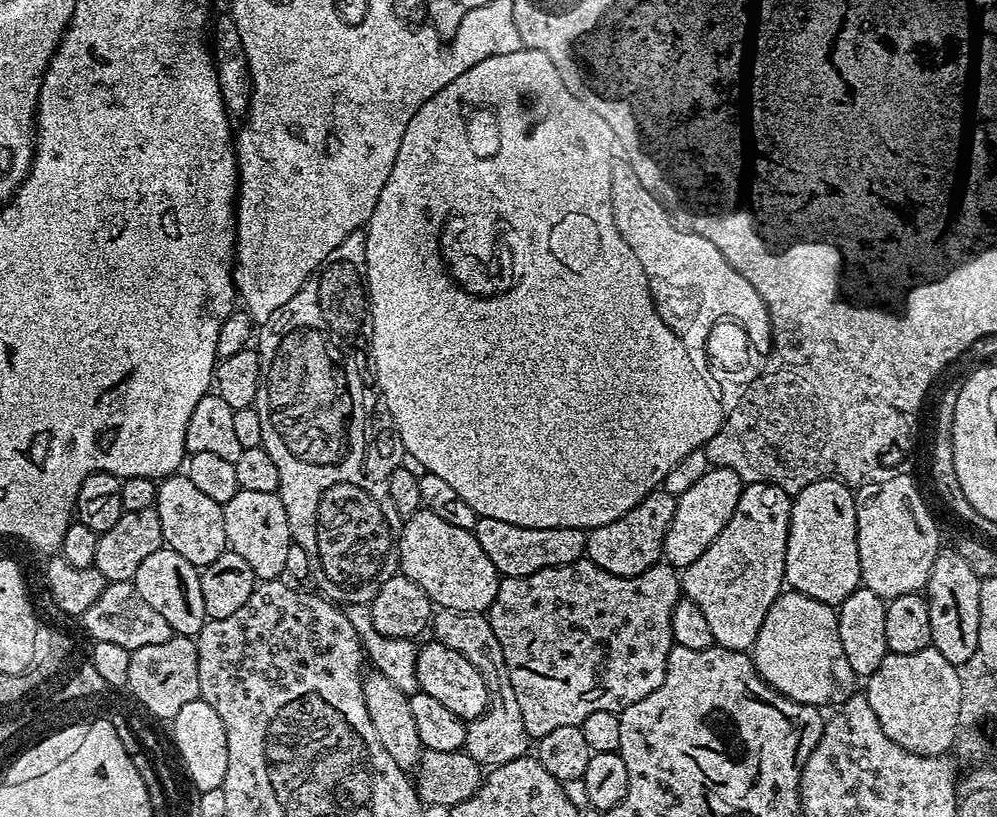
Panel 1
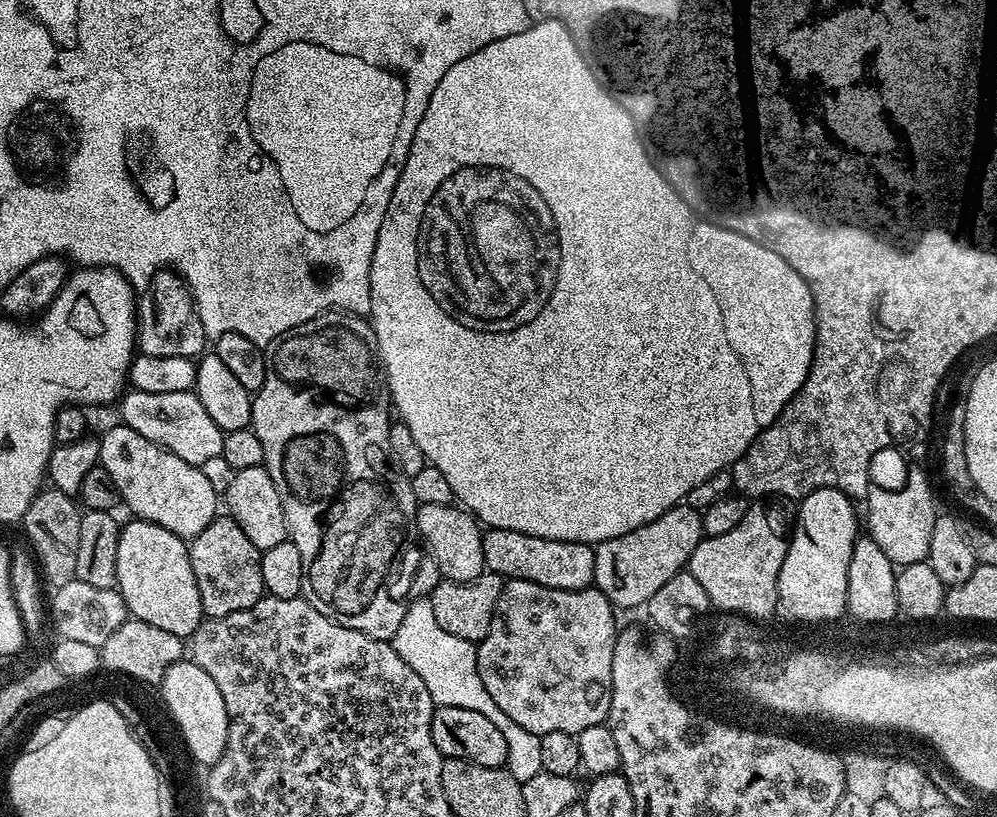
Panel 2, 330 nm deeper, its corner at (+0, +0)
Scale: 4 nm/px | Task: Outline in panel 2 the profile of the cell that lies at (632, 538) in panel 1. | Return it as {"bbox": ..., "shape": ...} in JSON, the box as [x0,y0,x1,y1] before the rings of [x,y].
{"bbox":[594,502,705,609],"shape":[[[687,502],[676,504],[666,514],[630,530],[630,534],[618,534],[618,538],[604,540],[595,545],[594,584],[617,609],[647,605],[650,598],[674,574],[685,571],[688,560],[694,554],[698,542],[705,537],[701,509],[691,508]]]}

